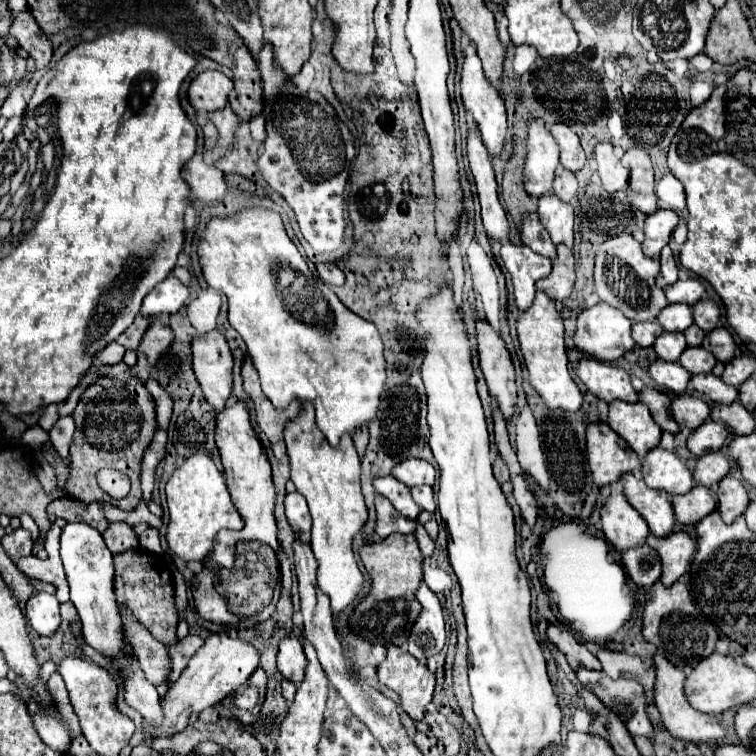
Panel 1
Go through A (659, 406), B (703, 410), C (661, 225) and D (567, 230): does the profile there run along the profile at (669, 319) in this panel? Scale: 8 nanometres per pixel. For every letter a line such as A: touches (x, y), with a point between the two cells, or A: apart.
A: apart
B: apart
C: apart
D: apart

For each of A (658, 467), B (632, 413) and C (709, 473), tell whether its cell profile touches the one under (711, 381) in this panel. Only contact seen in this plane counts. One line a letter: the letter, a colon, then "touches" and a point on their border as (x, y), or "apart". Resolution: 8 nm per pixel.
A: apart
B: apart
C: apart

